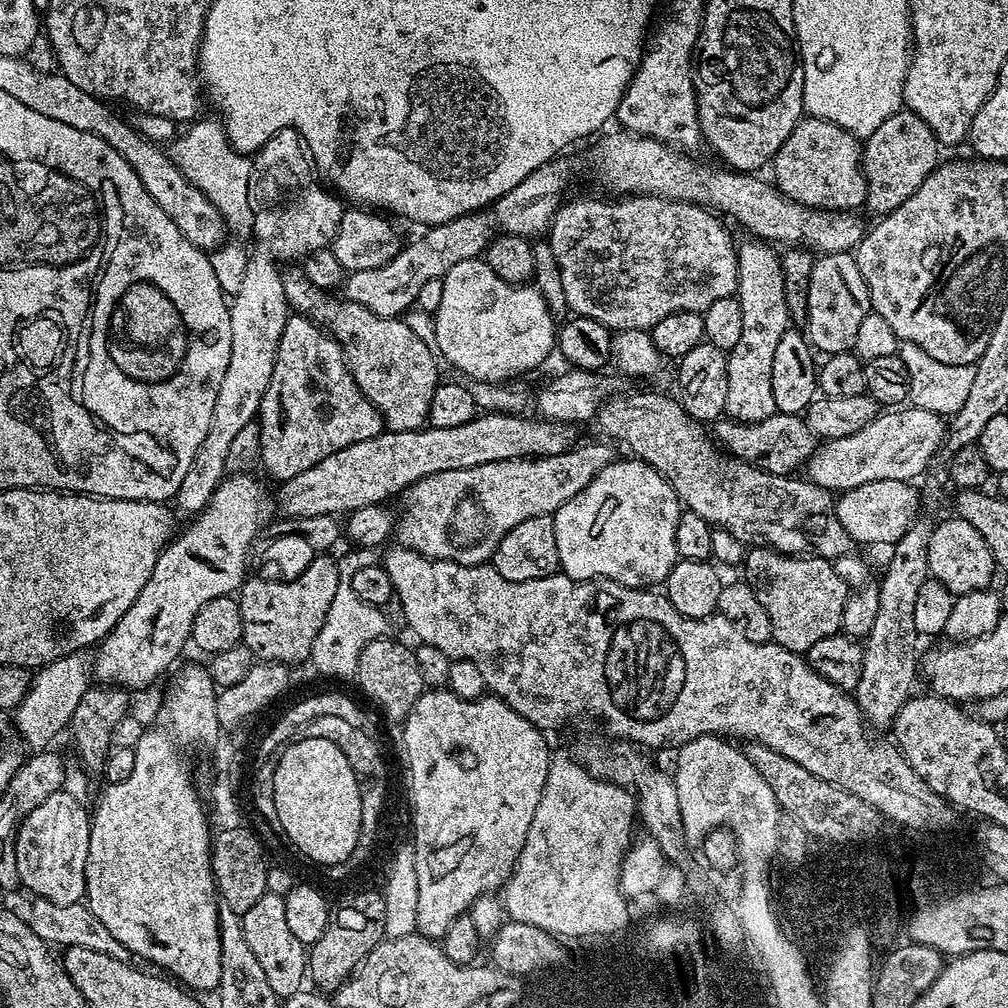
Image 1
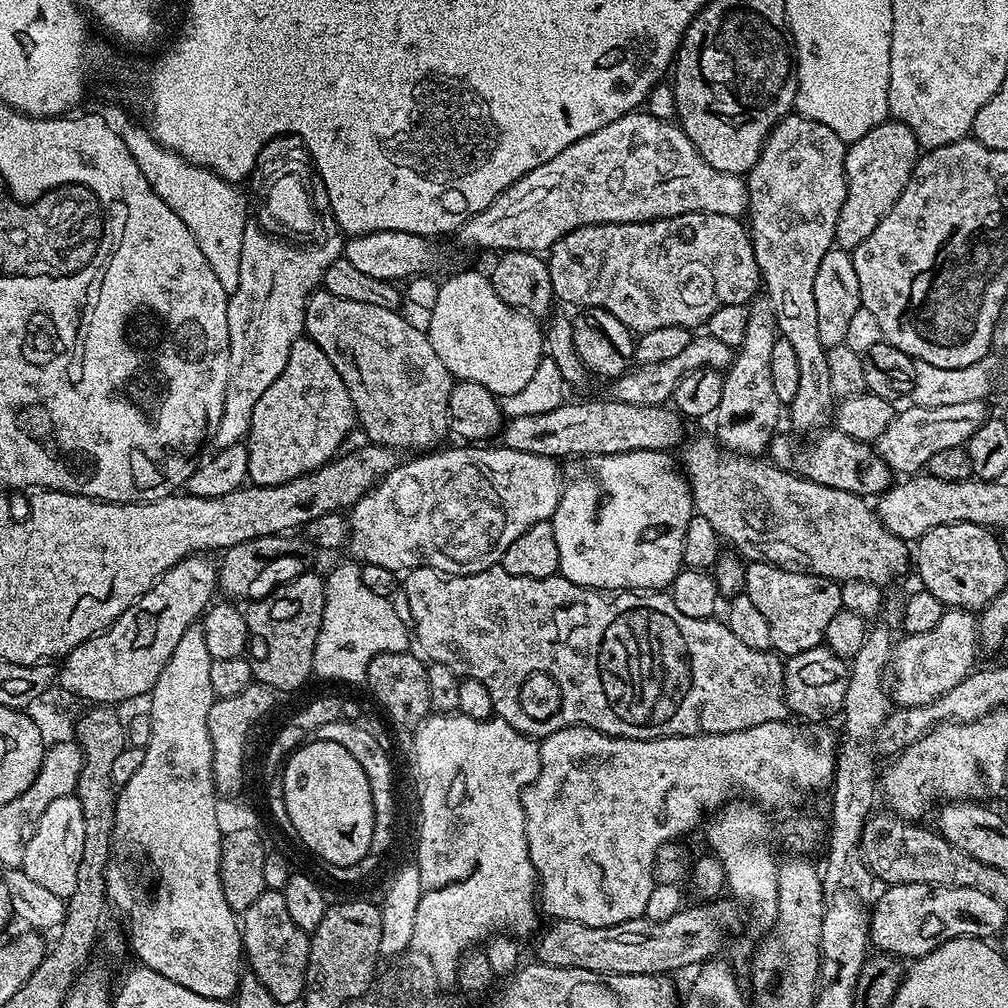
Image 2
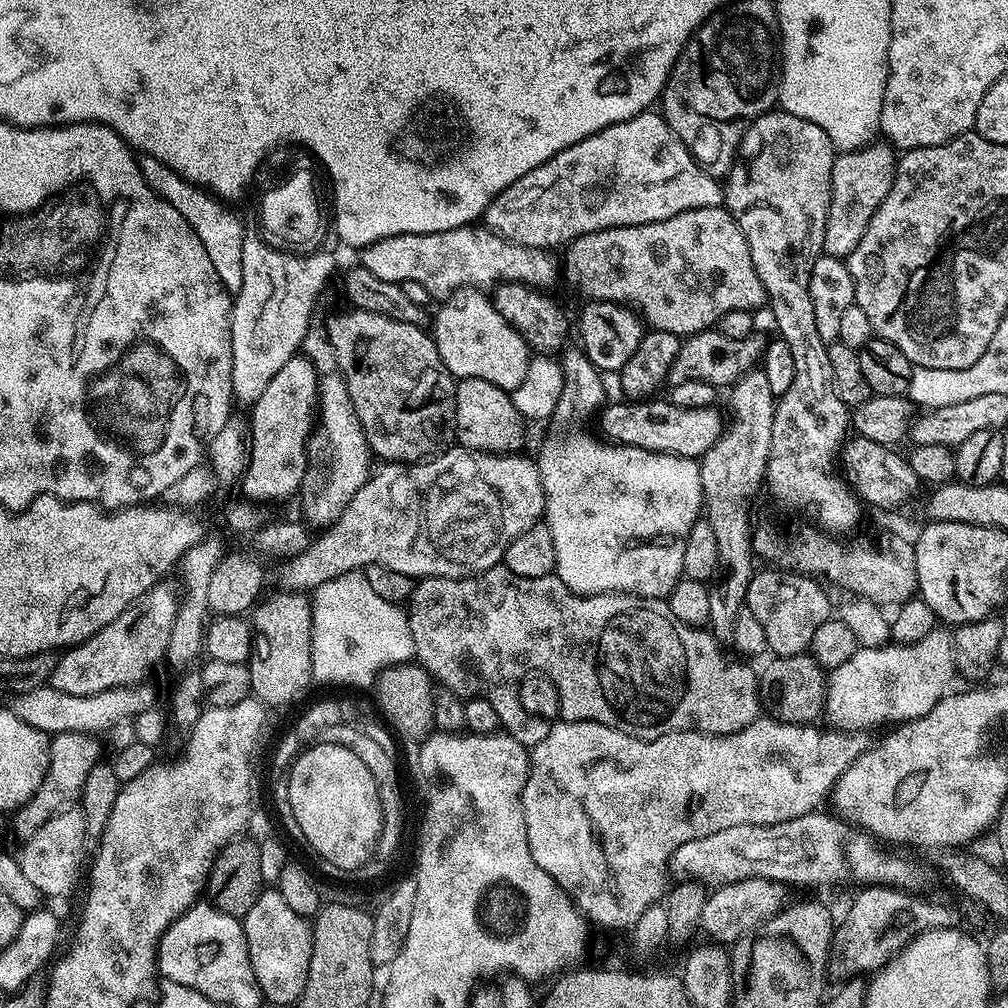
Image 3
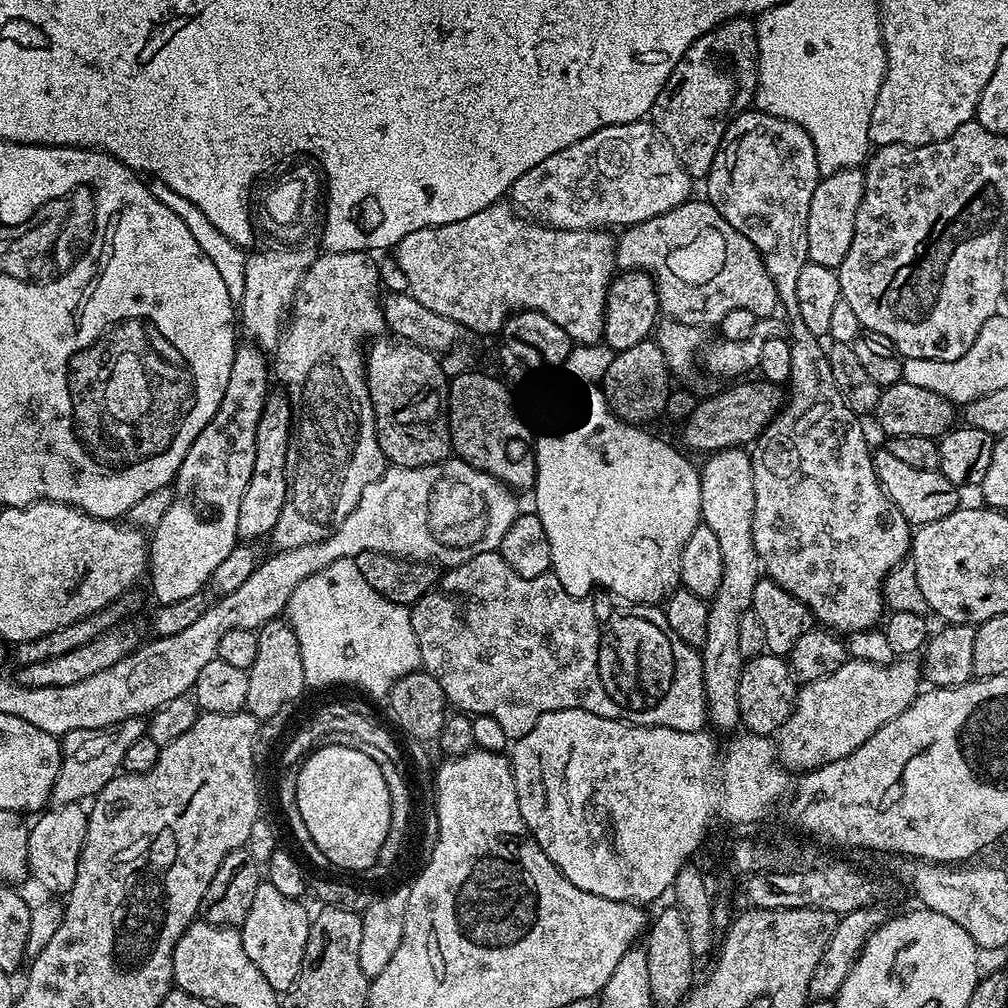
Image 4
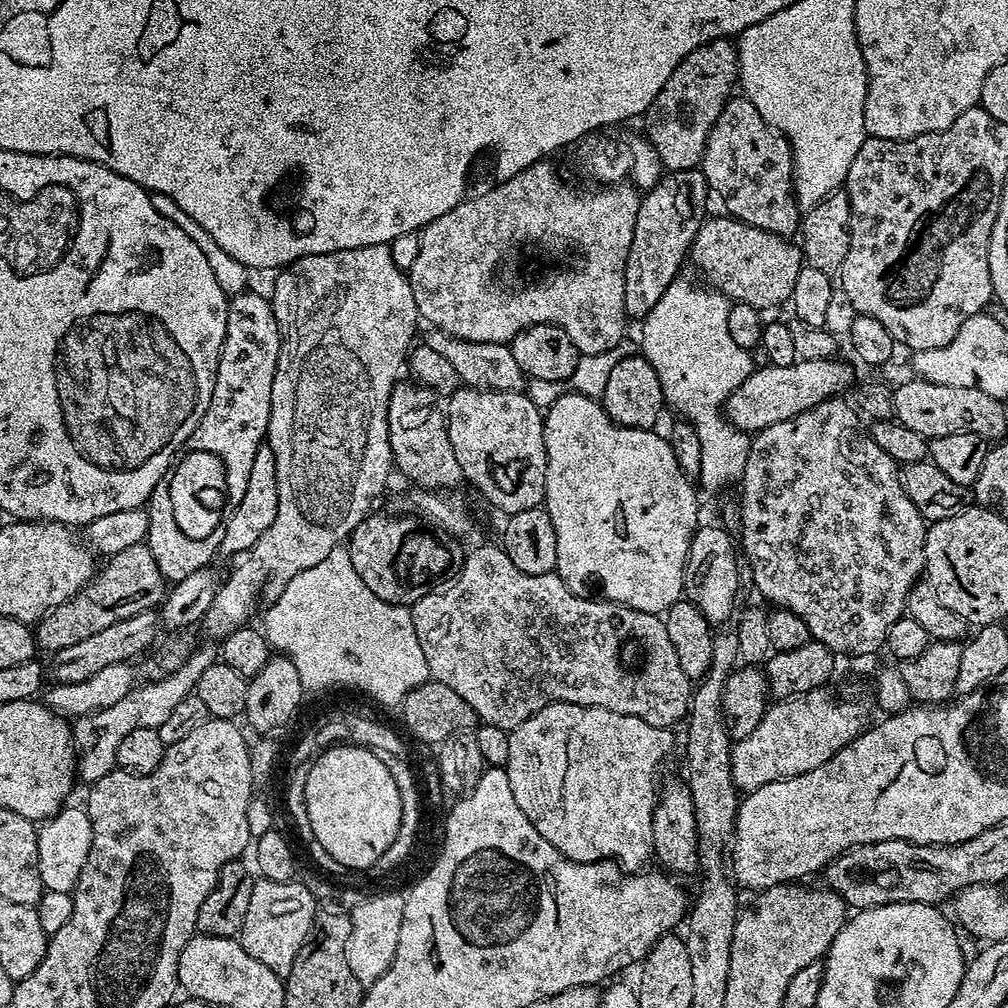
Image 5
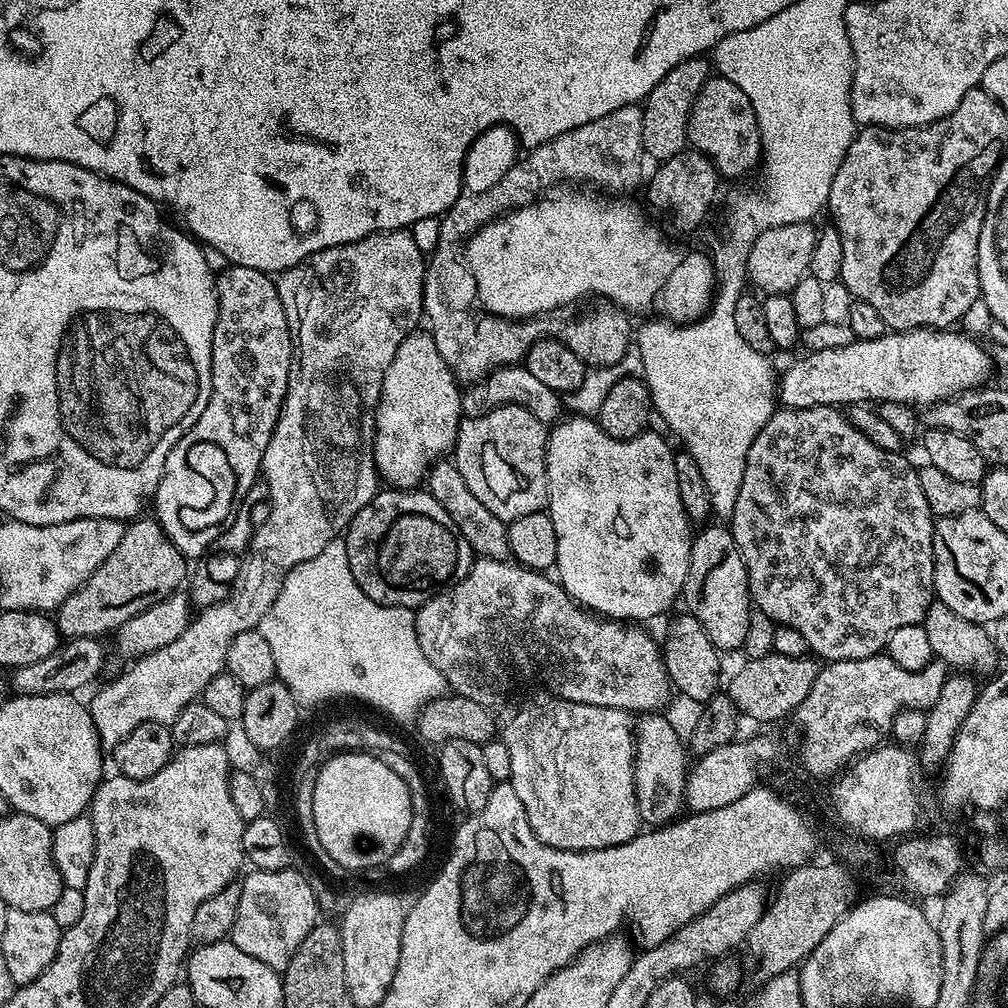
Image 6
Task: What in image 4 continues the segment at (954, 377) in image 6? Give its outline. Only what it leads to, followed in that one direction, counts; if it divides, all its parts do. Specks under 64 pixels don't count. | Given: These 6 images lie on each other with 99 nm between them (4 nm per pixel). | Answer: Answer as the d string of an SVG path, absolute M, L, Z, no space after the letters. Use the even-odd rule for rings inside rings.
M756 378L753 384L736 382L733 388L708 396L697 403L695 410L682 421L684 428L680 436L685 449L711 454L724 448L744 448L751 445L766 430L766 426L776 417L782 407L782 392L775 384ZM781 392L781 396L780 396ZM688 447L688 448L687 448Z

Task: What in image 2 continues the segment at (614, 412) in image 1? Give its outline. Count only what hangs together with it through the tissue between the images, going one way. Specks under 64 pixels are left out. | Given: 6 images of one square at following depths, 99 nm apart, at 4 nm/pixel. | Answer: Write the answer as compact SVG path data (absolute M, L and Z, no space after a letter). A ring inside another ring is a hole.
M711 435L696 436L683 445L679 463L688 477L692 489L693 509L714 526L721 541L733 544L735 551L748 562L780 562L784 551L796 552L803 567L813 576L824 576L828 580L843 582L861 580L887 586L910 568L910 548L902 538L890 534L879 516L870 507L869 501L846 490L831 488L813 480L805 480L791 472L783 472L771 462L750 456L737 456L720 447Z

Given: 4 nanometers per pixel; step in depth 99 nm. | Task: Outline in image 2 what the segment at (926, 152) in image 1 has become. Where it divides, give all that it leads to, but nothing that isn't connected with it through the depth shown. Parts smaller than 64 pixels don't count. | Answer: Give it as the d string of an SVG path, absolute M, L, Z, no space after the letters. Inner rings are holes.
M891 118L847 145L844 153L846 198L842 210L838 210L835 247L851 250L874 234L874 226L882 222L894 202L898 202L902 190L906 190L906 182L917 159L916 135L902 121Z

